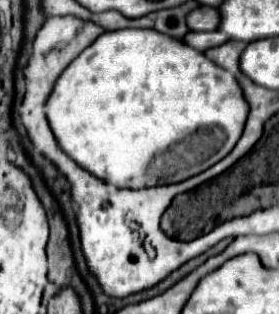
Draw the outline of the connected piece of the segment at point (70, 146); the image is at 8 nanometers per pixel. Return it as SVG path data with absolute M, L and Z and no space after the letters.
M121 29L121 31L105 31L103 35L99 35L63 73L61 77L57 79L55 83L55 89L53 89L53 95L47 99L47 105L45 105L45 113L47 113L47 119L49 119L49 125L53 127L53 133L59 141L59 145L63 147L63 151L75 159L81 167L87 167L93 175L99 175L99 179L105 179L107 183L113 183L115 187L129 187L129 189L143 189L143 187L149 187L149 163L153 161L153 157L161 151L167 151L173 143L179 143L183 141L187 135L193 135L197 133L201 127L203 129L211 129L211 127L219 127L223 133L231 133L237 137L243 133L243 127L245 127L245 121L247 121L247 115L249 115L249 103L245 101L243 97L243 91L237 83L237 79L225 71L223 67L215 65L213 61L209 61L201 51L193 49L193 47L187 47L187 43L179 41L179 39L173 39L165 33L159 33L159 31L153 31L153 29Z

